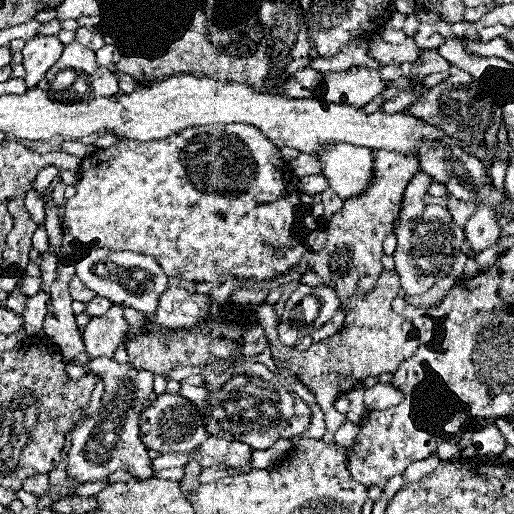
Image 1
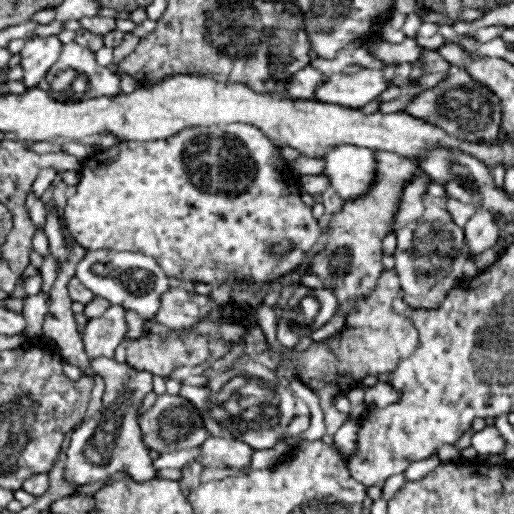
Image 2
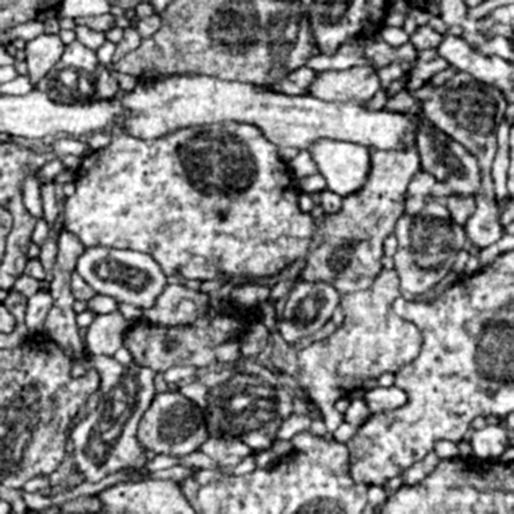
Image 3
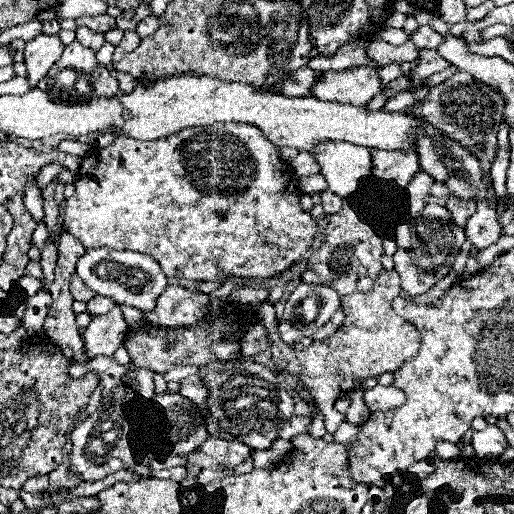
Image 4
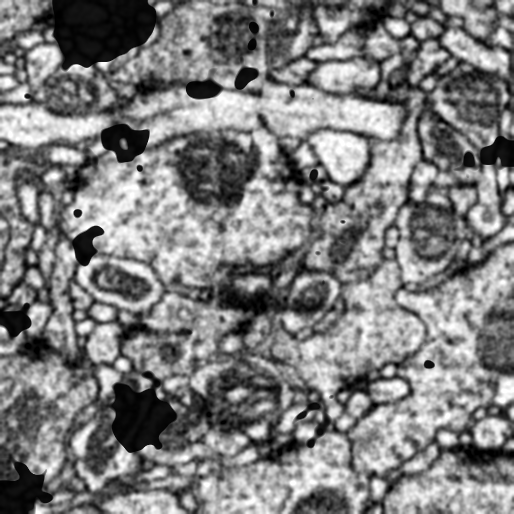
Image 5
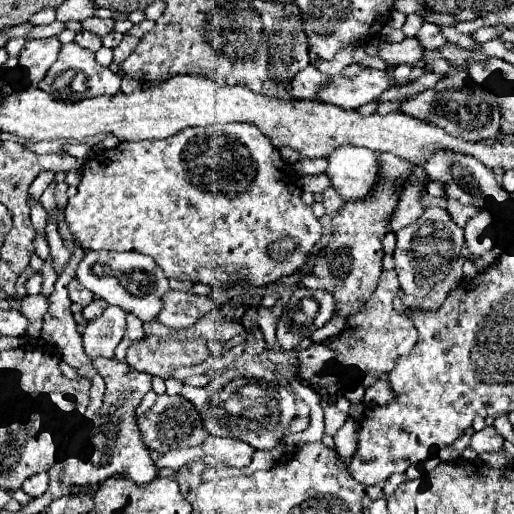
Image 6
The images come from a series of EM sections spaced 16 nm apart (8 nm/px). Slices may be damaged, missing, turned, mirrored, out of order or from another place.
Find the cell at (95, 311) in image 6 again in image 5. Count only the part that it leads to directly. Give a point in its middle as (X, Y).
(101, 313)

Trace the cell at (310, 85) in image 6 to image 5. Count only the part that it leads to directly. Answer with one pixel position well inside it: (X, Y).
(297, 73)

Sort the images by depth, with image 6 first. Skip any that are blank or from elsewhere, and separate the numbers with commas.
6, 2, 1, 4, 3, 5

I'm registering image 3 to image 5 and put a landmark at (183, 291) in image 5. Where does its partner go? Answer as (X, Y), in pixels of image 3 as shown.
(185, 282)

